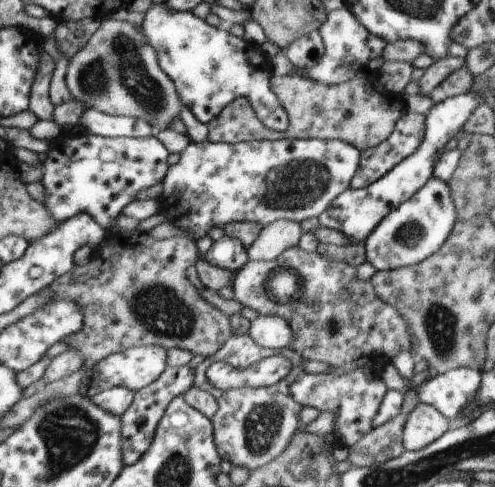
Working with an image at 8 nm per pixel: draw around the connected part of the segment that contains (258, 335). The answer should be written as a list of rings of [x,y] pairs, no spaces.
[[[260,315],[251,321],[249,335],[262,348],[280,350],[292,342],[294,330],[282,317]]]

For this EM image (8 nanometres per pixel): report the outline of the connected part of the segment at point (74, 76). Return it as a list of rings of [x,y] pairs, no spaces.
[[[104,18],[86,46],[69,60],[65,81],[72,99],[82,106],[144,120],[151,126],[152,136],[170,129],[172,121],[181,118],[182,102],[174,82],[158,64],[143,27],[129,21]]]

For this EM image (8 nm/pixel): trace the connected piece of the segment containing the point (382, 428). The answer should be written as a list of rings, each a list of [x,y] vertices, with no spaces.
[[[416,387],[404,394],[403,406],[400,414],[396,414],[390,422],[373,427],[349,447],[349,460],[354,467],[371,467],[380,465],[394,458],[398,458],[405,451],[402,444],[404,418],[420,404],[420,398],[416,394]]]

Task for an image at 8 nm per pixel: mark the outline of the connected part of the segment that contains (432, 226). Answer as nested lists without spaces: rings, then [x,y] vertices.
[[[432,176],[410,200],[389,212],[366,239],[366,262],[379,273],[414,266],[430,258],[444,246],[457,220],[454,194],[450,190],[450,184]]]

